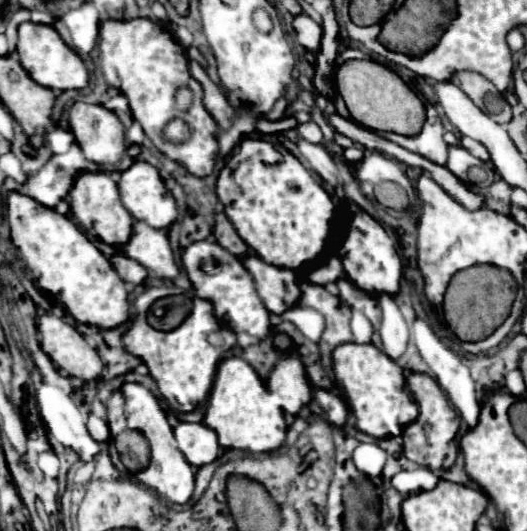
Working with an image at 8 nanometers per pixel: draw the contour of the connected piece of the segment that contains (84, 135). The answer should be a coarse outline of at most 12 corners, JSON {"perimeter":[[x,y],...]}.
{"perimeter":[[74,103],[70,129],[86,159],[118,163],[124,127],[102,105]]}

